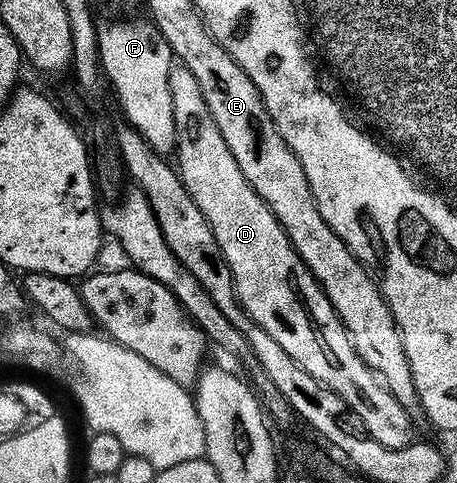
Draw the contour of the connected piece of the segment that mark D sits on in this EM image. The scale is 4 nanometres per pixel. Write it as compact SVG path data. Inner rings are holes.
M175 63L168 74L168 90L172 92L172 118L176 124L176 169L186 193L196 202L196 206L204 214L208 226L212 226L212 234L216 234L216 242L220 242L220 250L232 270L234 289L242 308L272 339L316 382L328 386L342 399L351 413L358 415L358 420L363 424L365 435L372 437L380 446L389 448L402 448L411 443L410 415L403 410L400 402L392 398L386 385L375 376L374 371L363 362L356 354L352 342L346 333L346 327L340 322L332 302L323 294L322 287L314 281L314 275L308 266L296 254L288 234L276 222L272 210L248 186L248 178L240 174L240 166L236 166L236 158L232 158L232 150L224 143L224 134L212 122L212 114L208 114L208 102L204 102L204 94L200 94L200 82L184 65Z

